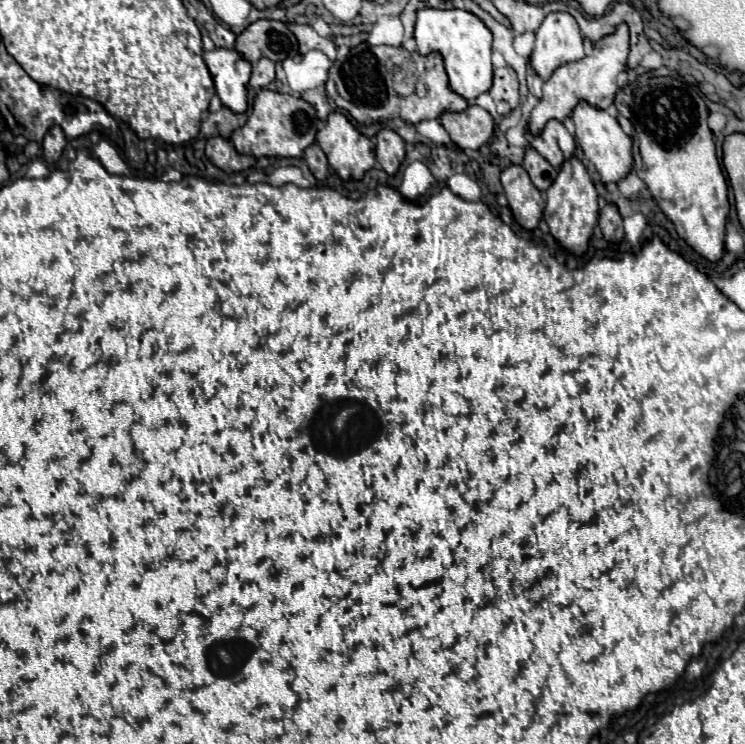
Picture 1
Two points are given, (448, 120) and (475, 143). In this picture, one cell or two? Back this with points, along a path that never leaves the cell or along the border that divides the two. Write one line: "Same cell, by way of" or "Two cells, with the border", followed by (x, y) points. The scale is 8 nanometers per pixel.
Same cell, by way of (465, 139)

